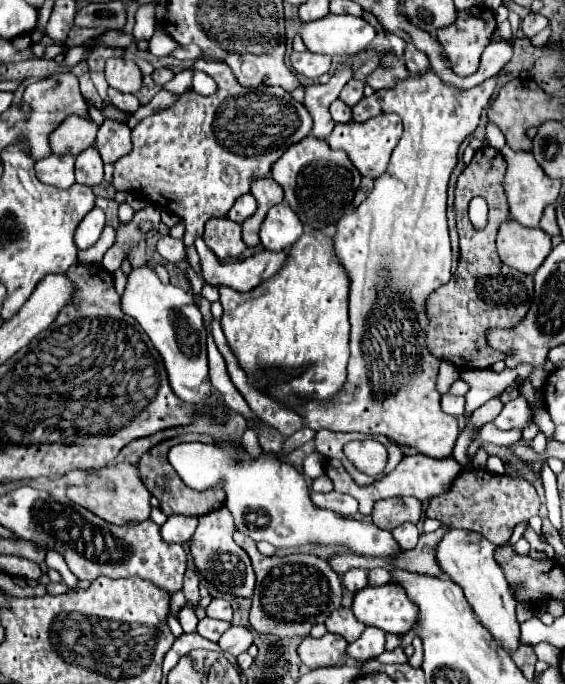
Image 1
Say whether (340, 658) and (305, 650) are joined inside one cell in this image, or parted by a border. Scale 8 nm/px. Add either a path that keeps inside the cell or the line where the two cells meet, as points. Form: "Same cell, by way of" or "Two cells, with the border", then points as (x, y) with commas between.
Same cell, by way of (318, 648)

